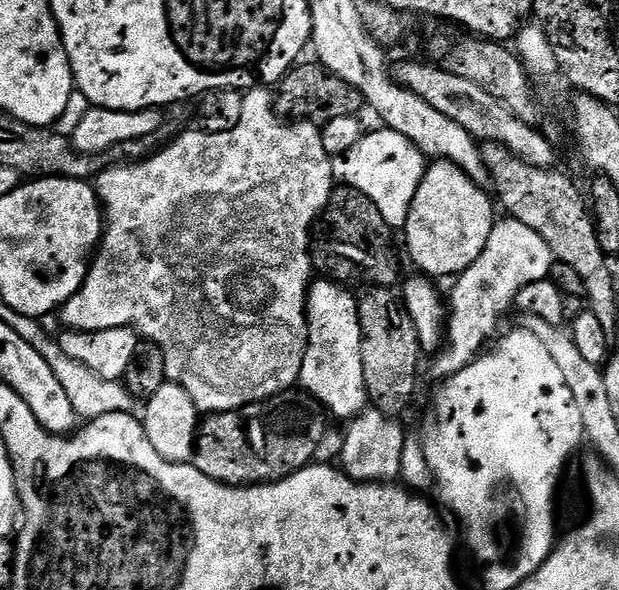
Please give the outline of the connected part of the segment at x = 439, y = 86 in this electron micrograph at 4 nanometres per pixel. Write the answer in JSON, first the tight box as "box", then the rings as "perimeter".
{"box":[394,62,557,170],"perimeter":[[[404,62],[400,67],[395,67],[394,77],[414,96],[426,100],[426,104],[430,104],[430,108],[442,112],[442,116],[454,120],[454,124],[466,128],[466,132],[470,132],[470,136],[475,138],[477,143],[505,146],[515,158],[521,158],[526,164],[537,166],[543,170],[551,170],[557,165],[556,150],[548,143],[547,136],[539,134],[541,132],[539,129],[522,124],[522,120],[518,120],[518,116],[514,116],[514,112],[507,110],[501,102],[494,100],[494,96],[490,96],[490,92],[486,92],[486,88],[474,84],[474,80],[462,80],[462,76],[454,76],[448,68],[439,64],[427,65],[422,62]]]}

